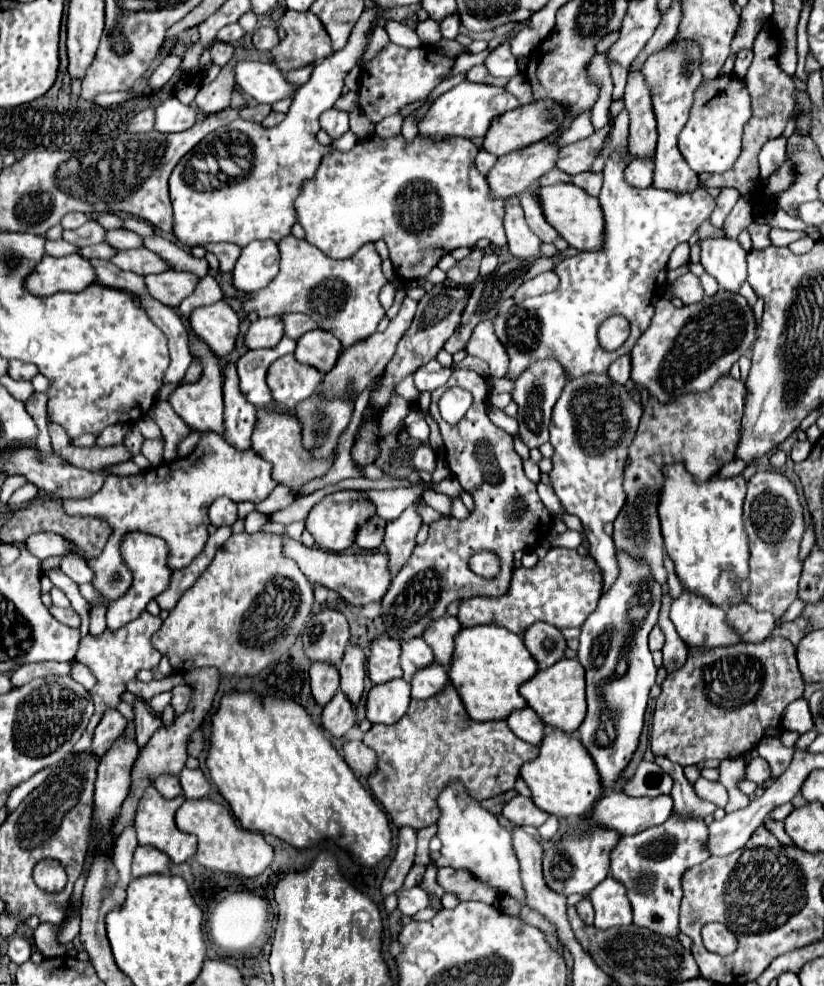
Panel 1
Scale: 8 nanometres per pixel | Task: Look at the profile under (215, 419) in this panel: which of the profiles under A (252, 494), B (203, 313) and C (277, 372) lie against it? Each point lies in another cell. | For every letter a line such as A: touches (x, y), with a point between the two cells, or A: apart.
A: touches (214, 432)
B: touches (204, 341)
C: apart

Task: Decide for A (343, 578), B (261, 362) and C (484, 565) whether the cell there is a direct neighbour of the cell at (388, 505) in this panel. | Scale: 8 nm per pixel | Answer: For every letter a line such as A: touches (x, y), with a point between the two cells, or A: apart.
A: apart
B: apart
C: apart

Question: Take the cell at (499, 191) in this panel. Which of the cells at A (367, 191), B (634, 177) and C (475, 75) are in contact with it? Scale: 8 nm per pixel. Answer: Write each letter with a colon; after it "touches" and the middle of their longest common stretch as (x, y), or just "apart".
A: touches (489, 190)
B: apart
C: apart

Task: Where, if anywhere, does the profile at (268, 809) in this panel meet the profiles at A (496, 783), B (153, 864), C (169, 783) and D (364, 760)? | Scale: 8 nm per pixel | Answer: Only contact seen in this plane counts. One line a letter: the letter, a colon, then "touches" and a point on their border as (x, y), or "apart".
A: touches (377, 801)
B: apart
C: apart
D: touches (350, 767)

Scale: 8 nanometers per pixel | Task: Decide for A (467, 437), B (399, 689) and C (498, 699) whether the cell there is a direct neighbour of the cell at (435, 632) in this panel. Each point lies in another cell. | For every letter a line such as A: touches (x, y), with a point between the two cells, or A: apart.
A: touches (432, 621)
B: apart
C: touches (454, 647)

